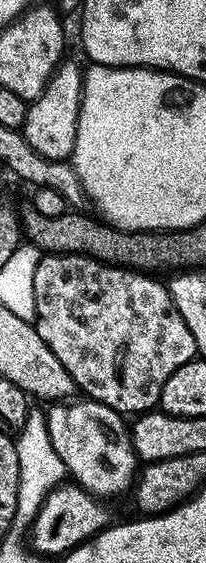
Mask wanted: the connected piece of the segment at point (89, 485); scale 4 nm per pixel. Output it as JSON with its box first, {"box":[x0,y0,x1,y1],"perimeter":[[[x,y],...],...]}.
{"box":[47,398,140,500],"perimeter":[[[89,398],[82,399],[82,402],[58,402],[51,405],[47,409],[47,422],[49,426],[49,437],[52,440],[53,449],[56,450],[56,454],[60,455],[60,460],[64,462],[67,473],[73,478],[73,481],[78,484],[79,487],[85,489],[86,492],[92,493],[99,499],[113,500],[124,493],[126,495],[133,489],[135,482],[137,481],[138,473],[140,470],[140,461],[138,456],[135,454],[133,433],[129,428],[128,424],[125,424],[125,417],[114,410],[111,407],[104,406],[103,403],[97,403],[95,400]]]}

